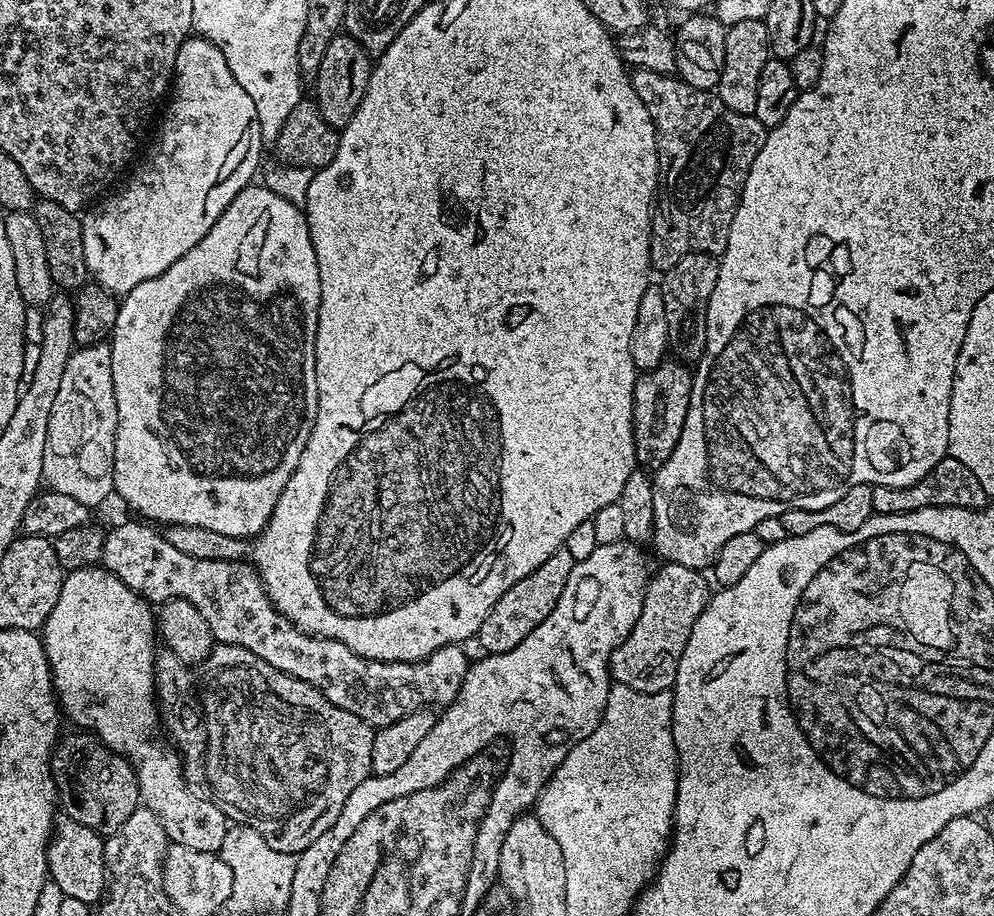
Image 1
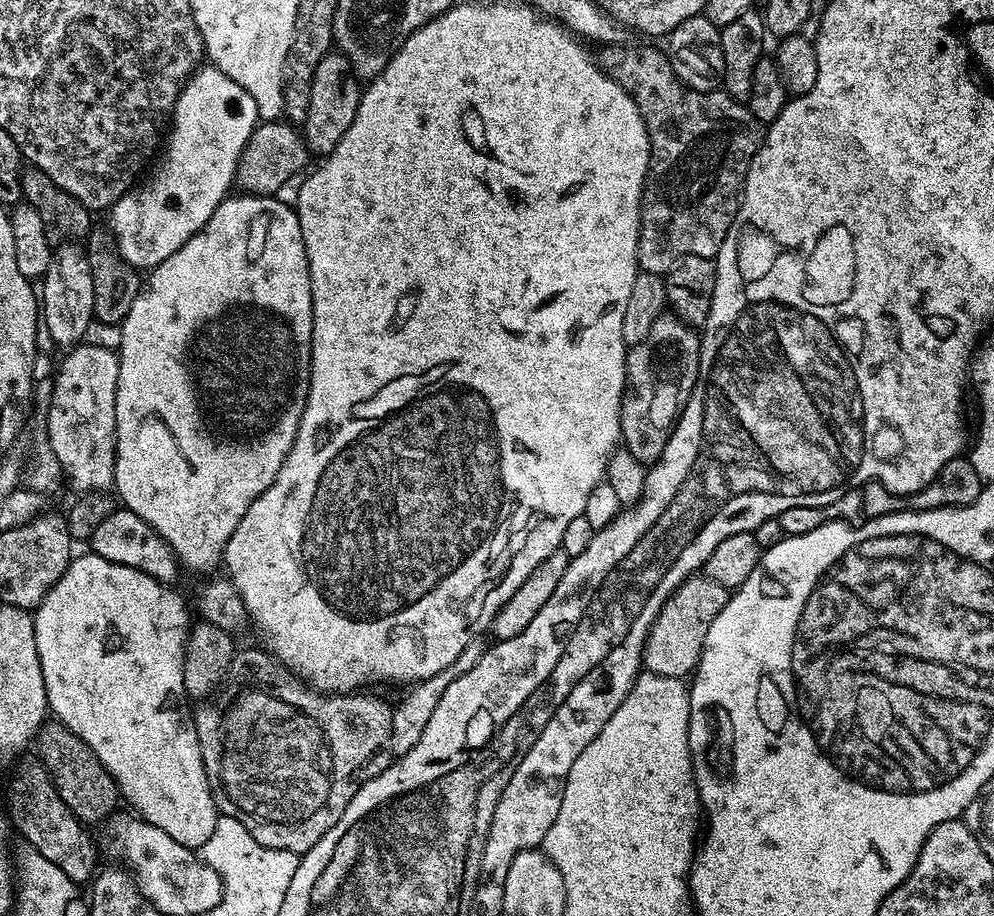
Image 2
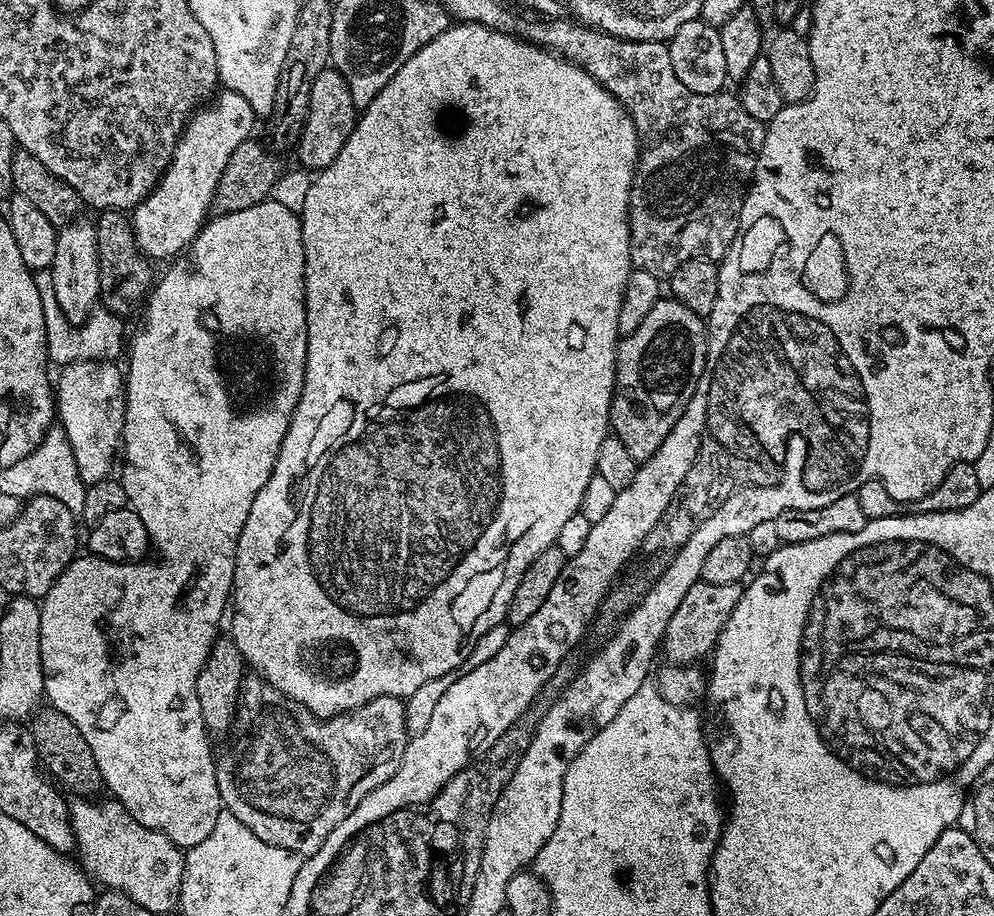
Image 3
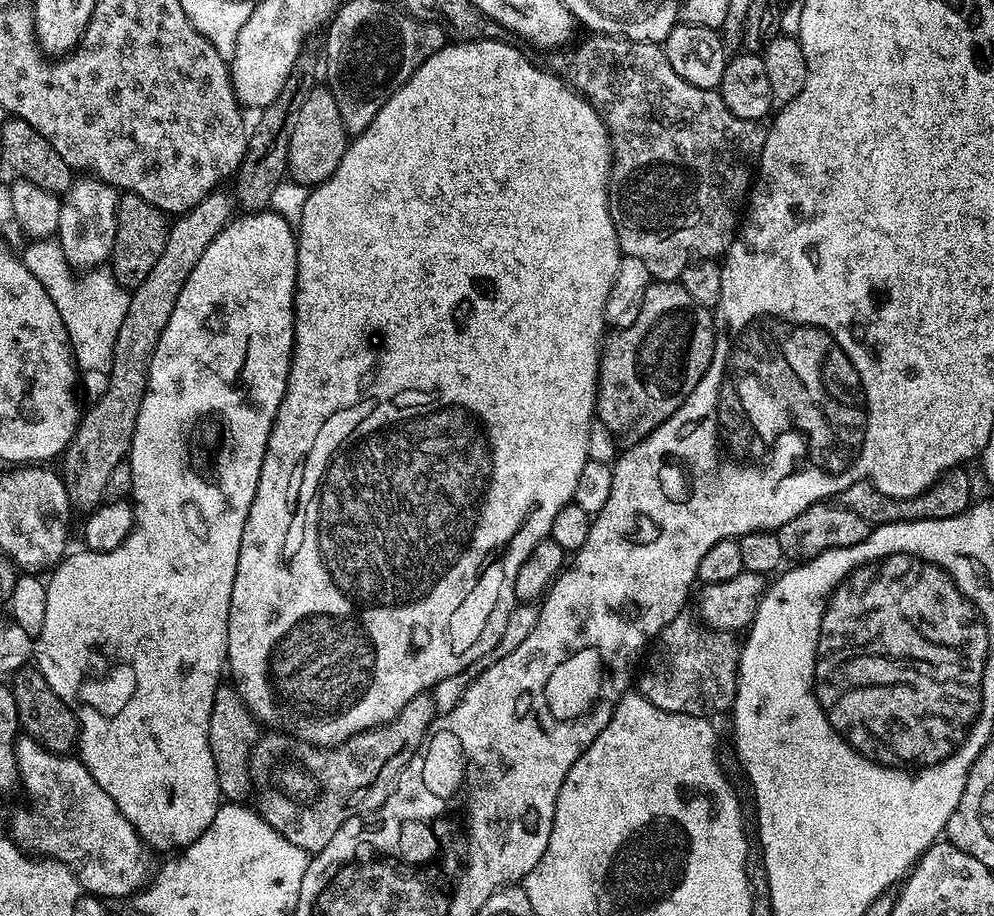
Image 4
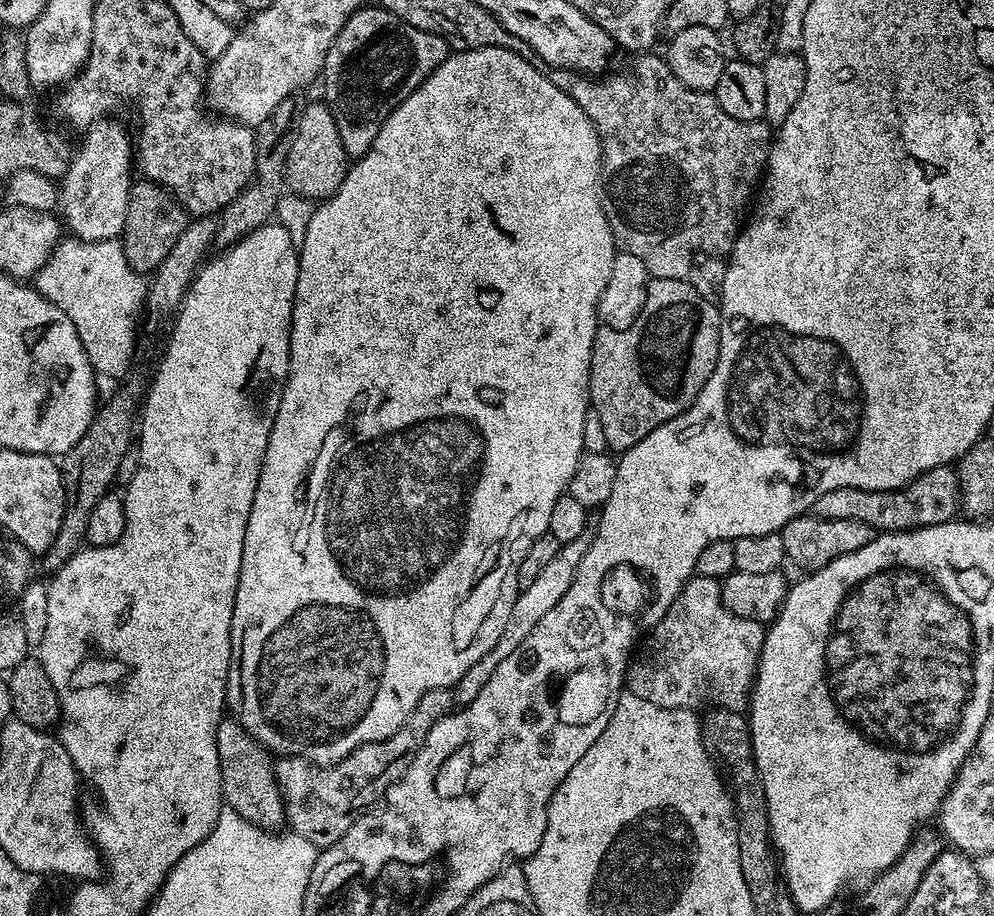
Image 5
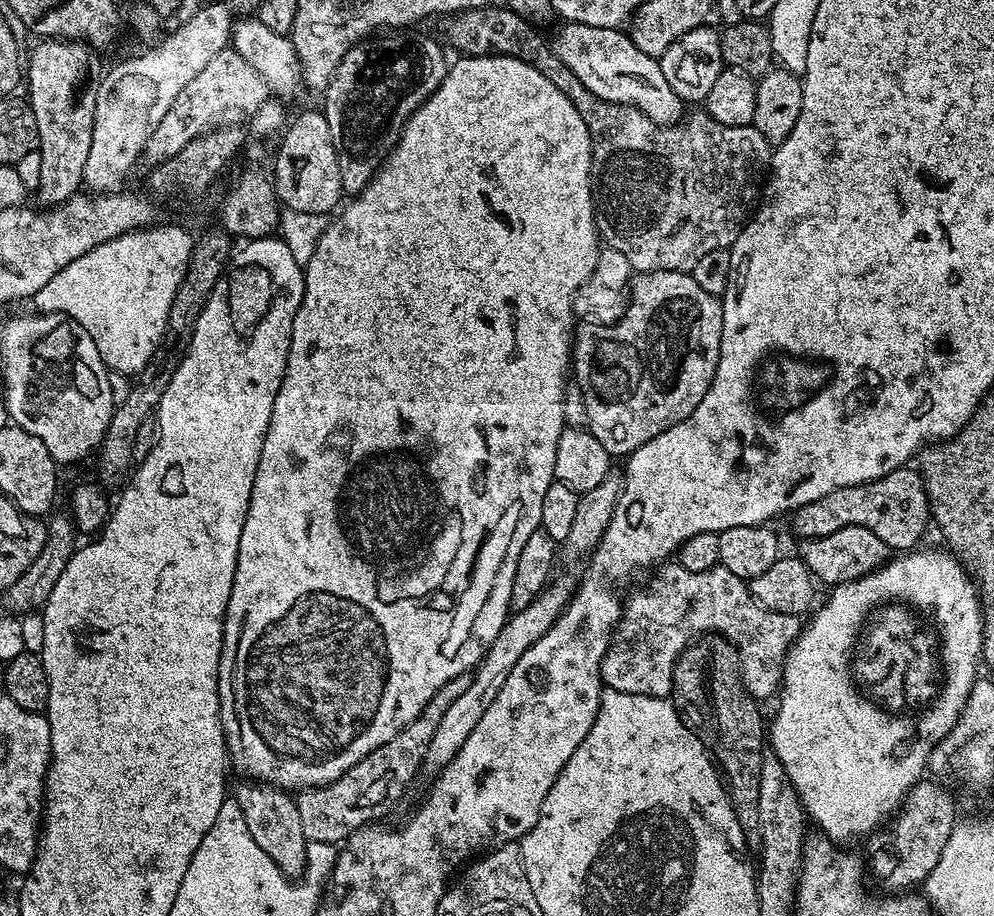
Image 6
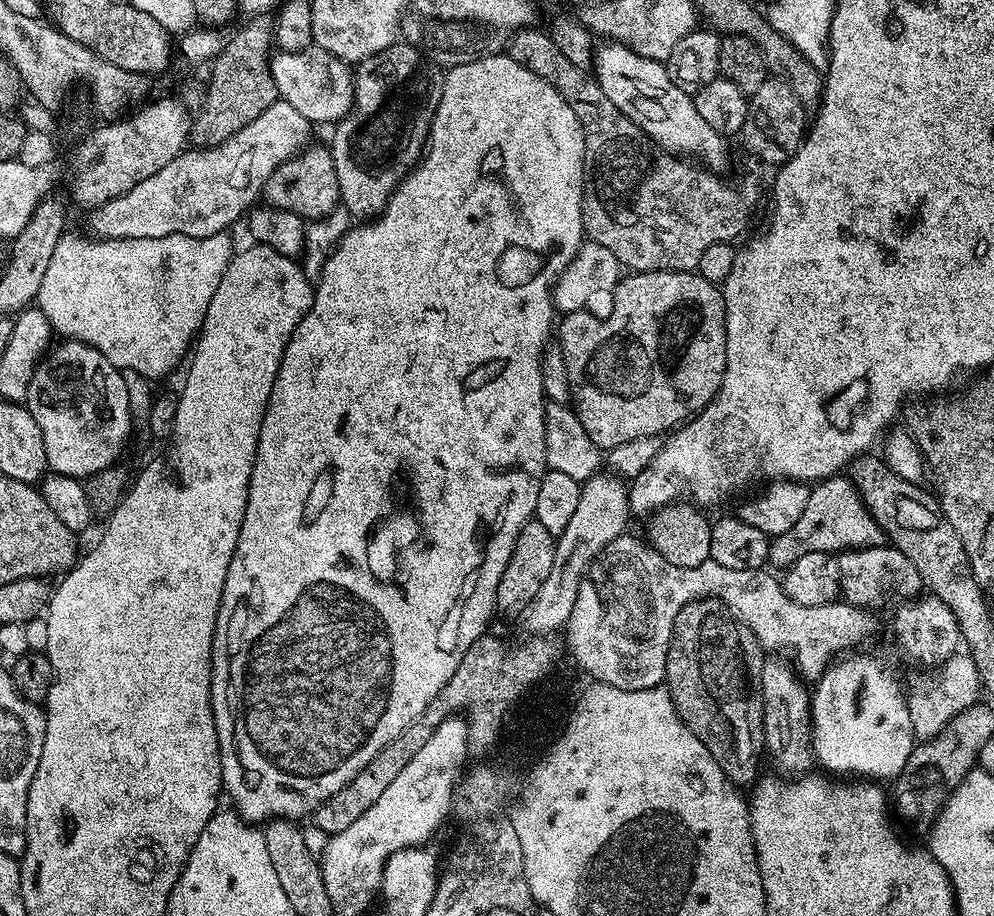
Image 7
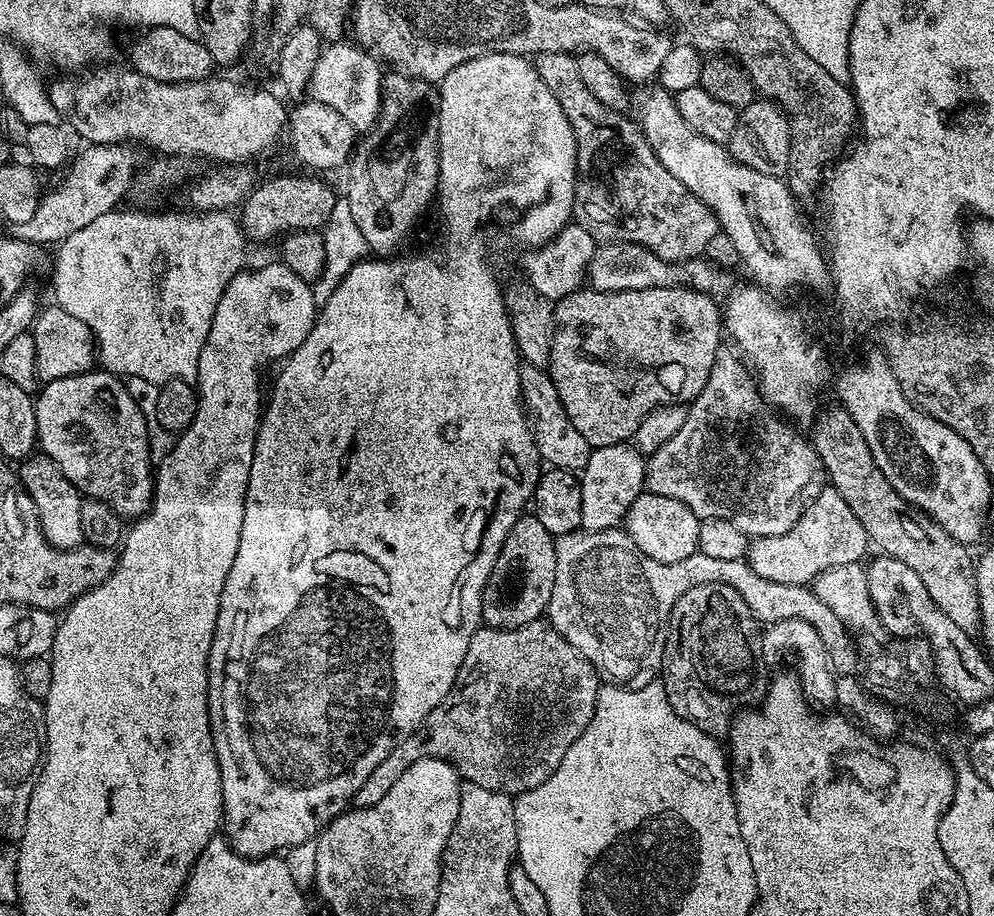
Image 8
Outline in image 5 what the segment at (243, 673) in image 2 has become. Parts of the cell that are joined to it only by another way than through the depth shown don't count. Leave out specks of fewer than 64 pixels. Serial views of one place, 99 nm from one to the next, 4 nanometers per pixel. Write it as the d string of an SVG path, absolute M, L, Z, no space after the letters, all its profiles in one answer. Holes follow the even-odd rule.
M431 688L414 706L410 718L390 738L358 746L337 764L319 765L298 756L277 759L274 764L276 781L284 796L284 818L295 835L306 838L317 850L329 848L359 816L375 809L385 799L392 785L414 762L418 750L426 742L426 734L434 730L439 720L454 708L454 696L449 689Z

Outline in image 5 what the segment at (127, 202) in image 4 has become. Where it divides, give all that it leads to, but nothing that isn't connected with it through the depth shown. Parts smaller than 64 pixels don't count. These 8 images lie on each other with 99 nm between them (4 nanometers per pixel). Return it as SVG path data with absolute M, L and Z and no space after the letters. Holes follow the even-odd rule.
M137 179L130 190L126 222L122 233L124 257L135 272L151 274L164 261L166 254L170 254L170 246L178 242L178 234L186 230L189 215L176 203L169 193L159 184L150 180Z

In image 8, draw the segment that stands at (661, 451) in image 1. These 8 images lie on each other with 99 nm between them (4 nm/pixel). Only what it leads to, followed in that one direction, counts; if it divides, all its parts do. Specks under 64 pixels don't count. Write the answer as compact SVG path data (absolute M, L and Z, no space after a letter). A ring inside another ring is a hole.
M676 284L672 288L658 286L646 290L622 290L621 292L599 292L598 289L591 286L581 286L575 292L566 294L562 299L555 301L554 309L555 328L546 371L558 390L558 398L562 398L566 418L570 418L570 422L574 422L574 430L578 430L578 434L582 434L582 438L586 438L586 442L592 449L631 441L636 435L638 426L642 426L642 418L646 418L646 414L650 414L660 405L671 404L677 398L684 402L695 400L698 394L702 394L702 390L710 378L710 372L714 370L714 358L722 346L722 340L720 340L720 332L722 336L721 305L706 293L693 288L685 288L682 284Z

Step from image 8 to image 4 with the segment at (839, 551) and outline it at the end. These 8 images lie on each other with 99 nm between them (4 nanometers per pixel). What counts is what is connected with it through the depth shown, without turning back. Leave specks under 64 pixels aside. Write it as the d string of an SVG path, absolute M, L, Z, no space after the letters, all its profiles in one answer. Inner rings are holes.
M963 467L949 468L935 484L922 494L910 498L894 498L890 494L882 494L878 486L871 479L854 482L854 486L847 488L842 494L843 507L854 510L854 514L866 518L870 526L881 524L897 524L907 520L937 520L950 518L962 514L973 503L972 480L964 473Z

